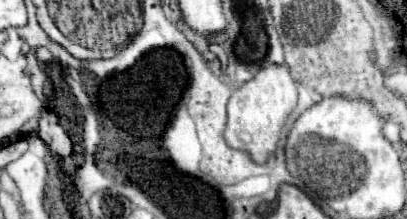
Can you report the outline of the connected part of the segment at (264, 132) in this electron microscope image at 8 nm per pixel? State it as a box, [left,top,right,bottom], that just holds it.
[225,60,297,162]

